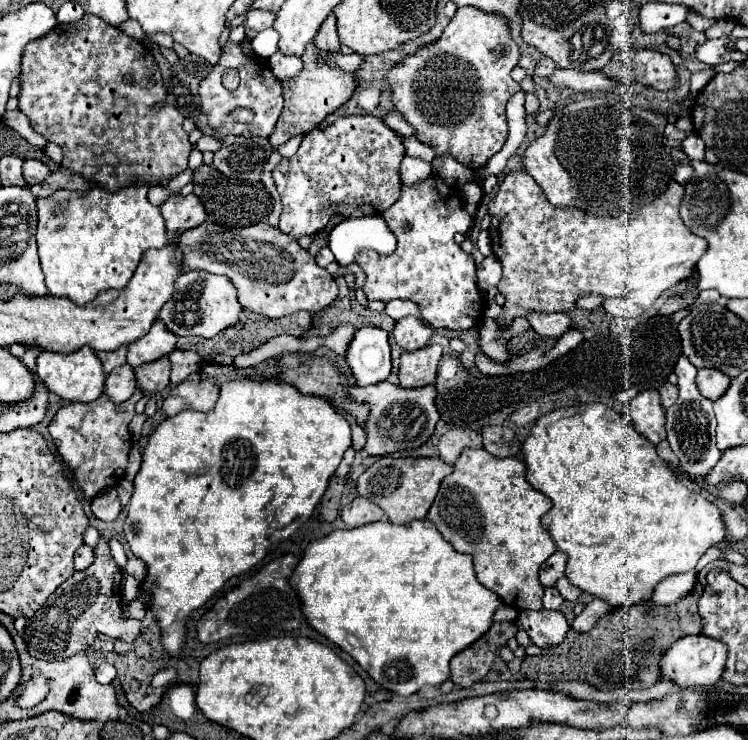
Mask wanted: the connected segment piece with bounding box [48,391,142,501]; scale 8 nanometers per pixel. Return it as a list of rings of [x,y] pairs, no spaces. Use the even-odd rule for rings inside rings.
[[[136,391],[128,401],[114,405],[106,395],[100,395],[92,403],[70,403],[60,407],[54,419],[48,425],[48,431],[54,439],[54,445],[64,459],[64,465],[70,469],[76,487],[84,493],[86,501],[92,501],[100,491],[118,487],[124,479],[128,453],[132,447],[132,437],[128,425],[134,417],[134,405],[142,397],[142,391]]]

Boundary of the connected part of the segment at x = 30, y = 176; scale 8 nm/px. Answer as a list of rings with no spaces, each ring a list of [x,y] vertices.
[[[26,159],[24,161],[24,179],[26,179],[28,185],[42,183],[48,175],[50,175],[50,167],[44,165],[42,161],[36,161],[36,159]]]

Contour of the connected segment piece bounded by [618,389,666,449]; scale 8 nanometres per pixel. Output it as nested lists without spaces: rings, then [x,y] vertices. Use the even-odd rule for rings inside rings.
[[[656,389],[638,393],[629,402],[626,414],[618,415],[632,423],[650,443],[654,443],[654,449],[662,439],[666,439],[666,411],[660,405]]]

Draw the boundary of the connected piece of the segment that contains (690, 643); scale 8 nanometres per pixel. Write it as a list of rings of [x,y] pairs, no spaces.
[[[698,633],[674,641],[672,647],[666,651],[666,655],[662,657],[660,669],[662,669],[662,677],[672,679],[678,687],[698,689],[698,687],[712,687],[714,683],[718,683],[724,673],[726,661],[728,661],[728,649],[724,649],[724,643]]]

